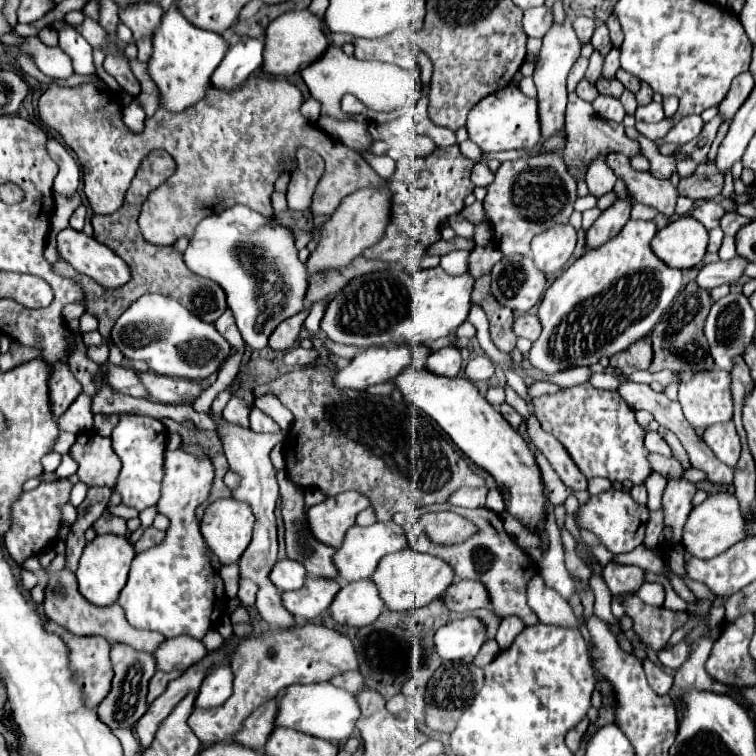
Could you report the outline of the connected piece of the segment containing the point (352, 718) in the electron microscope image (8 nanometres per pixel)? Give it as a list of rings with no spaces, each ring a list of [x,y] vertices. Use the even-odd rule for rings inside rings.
[[[310,683],[310,685],[292,685],[286,689],[284,697],[280,699],[276,725],[292,727],[296,731],[316,735],[326,741],[344,741],[354,733],[358,717],[360,707],[352,693],[334,687],[332,683]]]

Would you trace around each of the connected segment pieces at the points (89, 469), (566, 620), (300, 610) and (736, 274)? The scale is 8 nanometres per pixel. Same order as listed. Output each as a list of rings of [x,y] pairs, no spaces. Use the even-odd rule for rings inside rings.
[[[94,431],[80,433],[70,449],[72,459],[78,463],[78,477],[88,487],[114,487],[122,461],[112,449],[108,437],[100,437]]]
[[[536,573],[526,585],[526,597],[530,609],[538,615],[542,623],[554,625],[568,625],[578,627],[578,619],[574,617],[570,605],[550,587],[546,587],[540,573]]]
[[[306,577],[304,589],[298,591],[286,591],[282,593],[282,605],[302,621],[312,621],[320,615],[324,615],[336,593],[340,591],[340,583],[332,579],[316,579]]]
[[[734,257],[730,261],[718,261],[718,263],[708,263],[700,269],[696,283],[702,289],[714,289],[720,287],[724,283],[734,283],[744,275],[744,267],[748,261],[744,261],[744,257]]]

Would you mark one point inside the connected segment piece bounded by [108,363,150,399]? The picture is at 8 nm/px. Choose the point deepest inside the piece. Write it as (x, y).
(122, 380)

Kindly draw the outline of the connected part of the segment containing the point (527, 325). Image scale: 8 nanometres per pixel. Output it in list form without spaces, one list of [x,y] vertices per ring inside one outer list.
[[[530,313],[516,317],[514,319],[514,333],[518,337],[526,337],[526,339],[530,339],[534,343],[536,337],[540,337],[540,321],[538,321],[538,317],[530,315]]]

